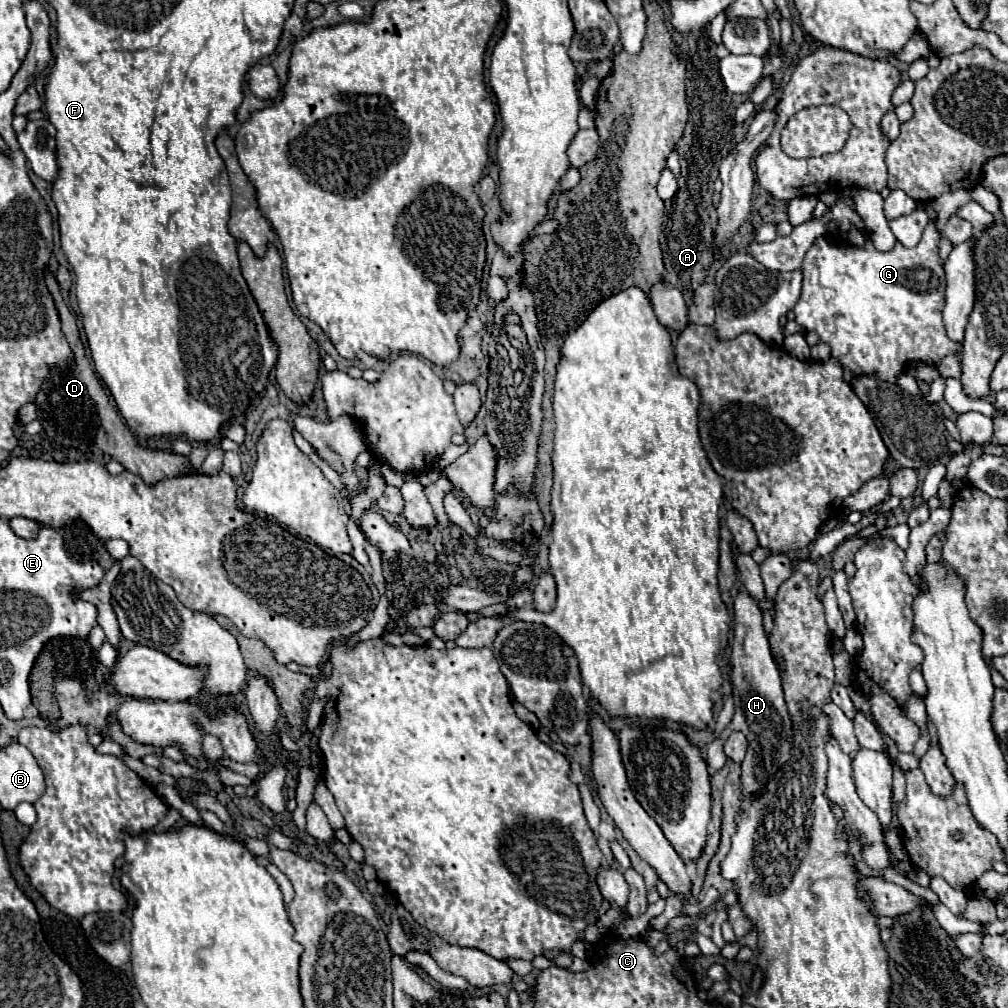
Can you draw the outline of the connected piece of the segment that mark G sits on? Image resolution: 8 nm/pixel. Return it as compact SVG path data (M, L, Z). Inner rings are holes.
M929 220L921 242L915 248L905 248L901 242L895 242L889 252L879 252L869 236L863 246L843 242L833 234L819 236L802 263L801 296L793 308L795 322L805 328L805 332L817 332L821 342L831 348L831 356L855 376L897 382L897 376L905 372L905 366L909 364L923 362L937 366L947 354L959 356L963 344L953 342L947 336L941 314L945 306L945 272L939 260L939 238L941 232L935 228L935 220Z

